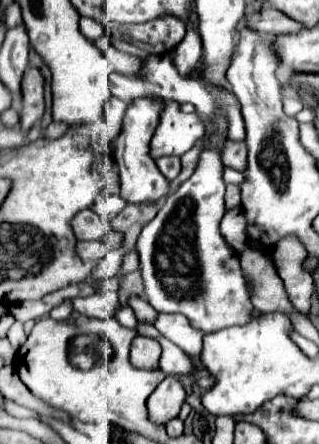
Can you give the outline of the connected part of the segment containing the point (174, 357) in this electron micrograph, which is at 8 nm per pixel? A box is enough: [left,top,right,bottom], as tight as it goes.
[161,339,197,375]

